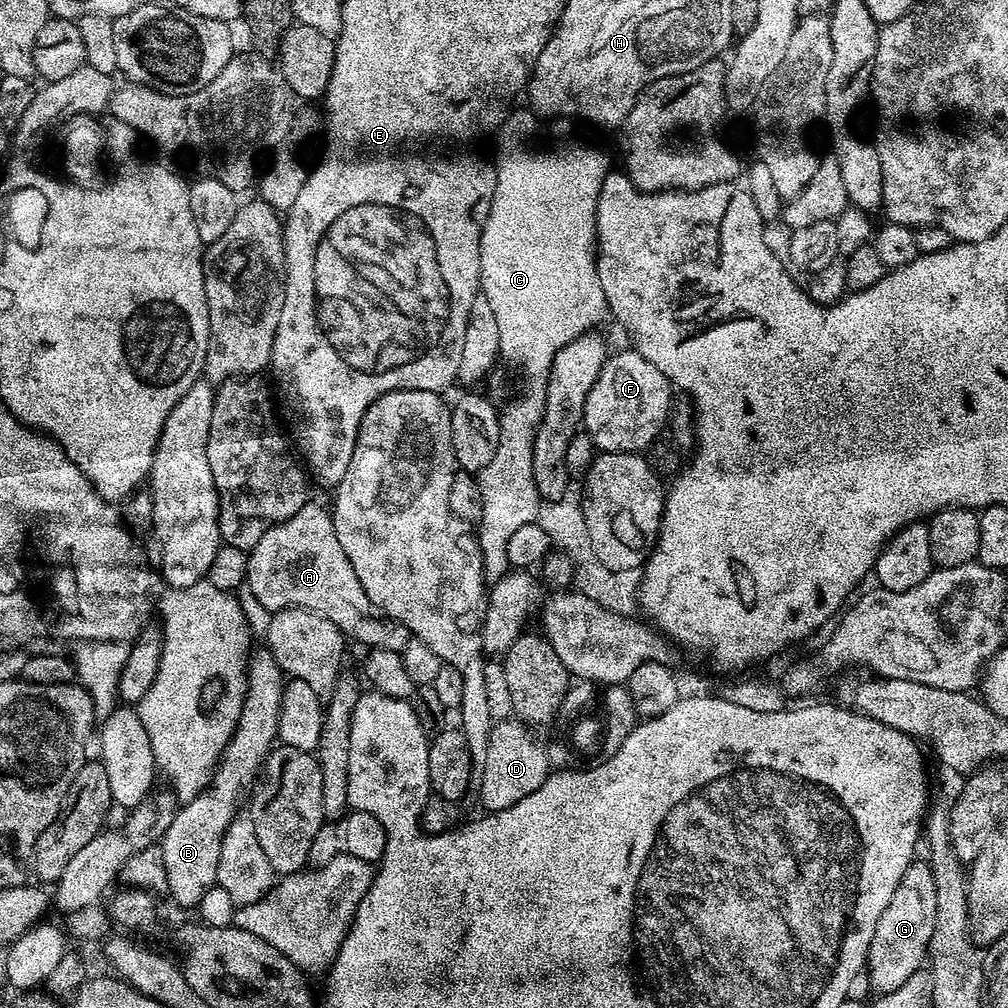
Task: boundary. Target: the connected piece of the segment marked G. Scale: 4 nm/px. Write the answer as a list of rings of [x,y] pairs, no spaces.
[[[913,862],[906,874],[902,874],[902,882],[898,882],[898,890],[894,890],[894,898],[890,898],[890,906],[886,906],[880,916],[876,933],[870,942],[866,976],[868,972],[868,980],[876,994],[898,990],[917,975],[920,963],[925,963],[935,926],[935,894],[931,863]]]

